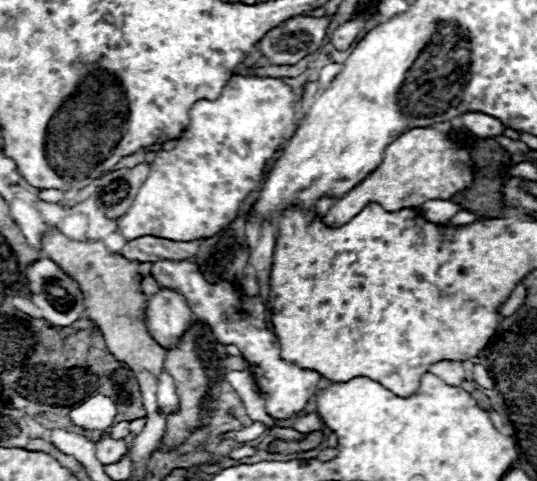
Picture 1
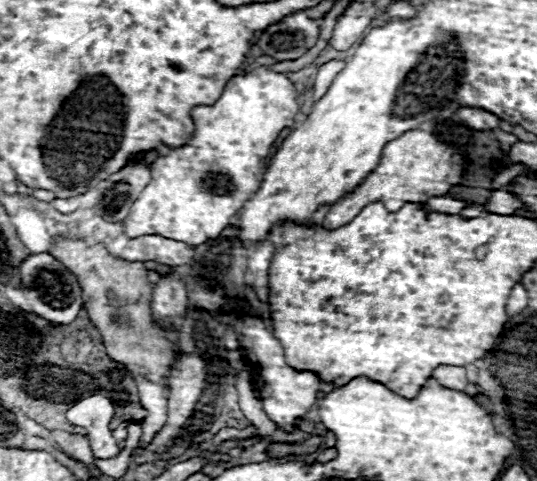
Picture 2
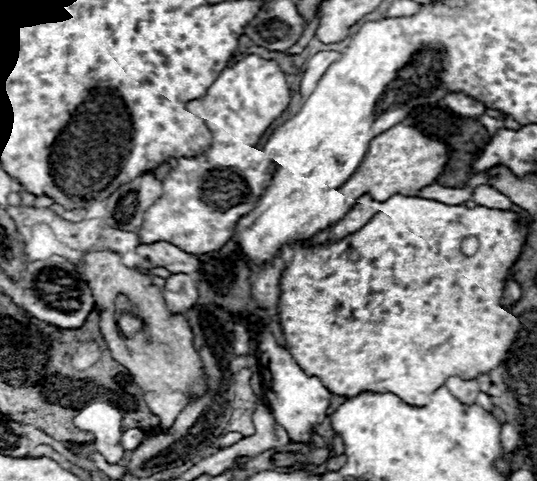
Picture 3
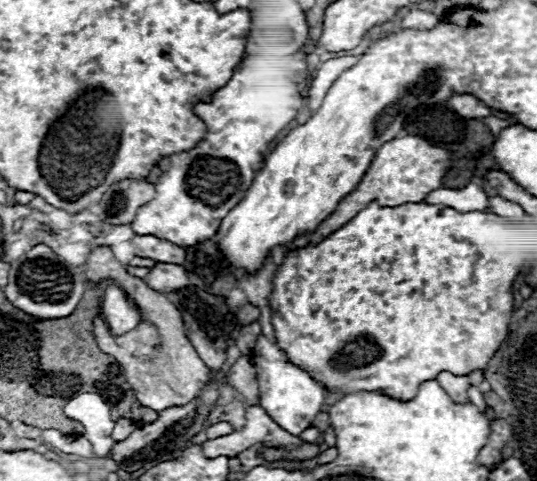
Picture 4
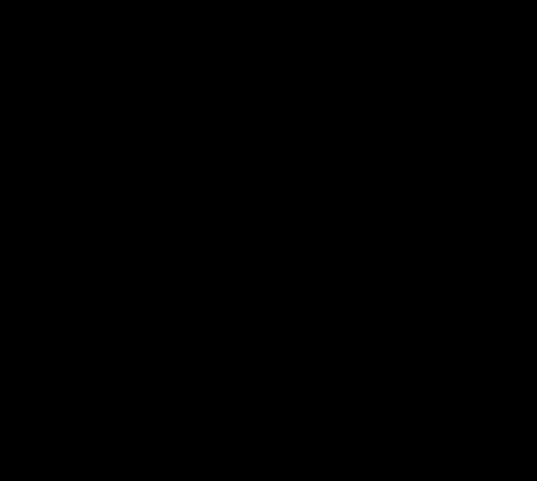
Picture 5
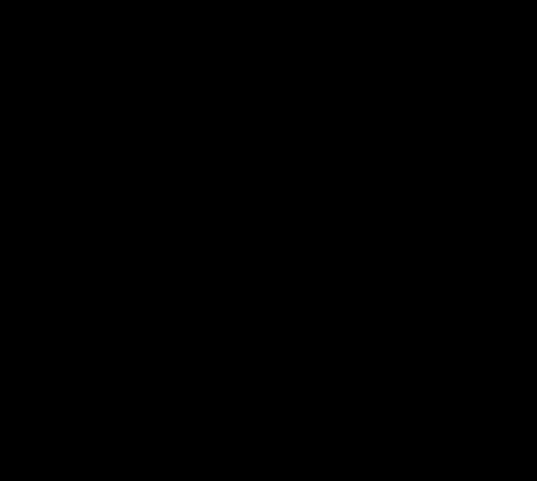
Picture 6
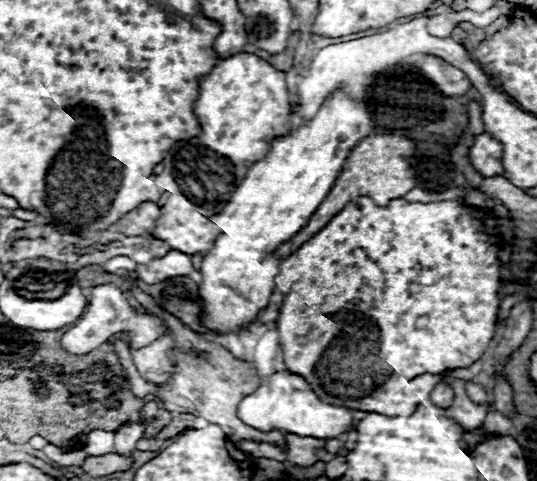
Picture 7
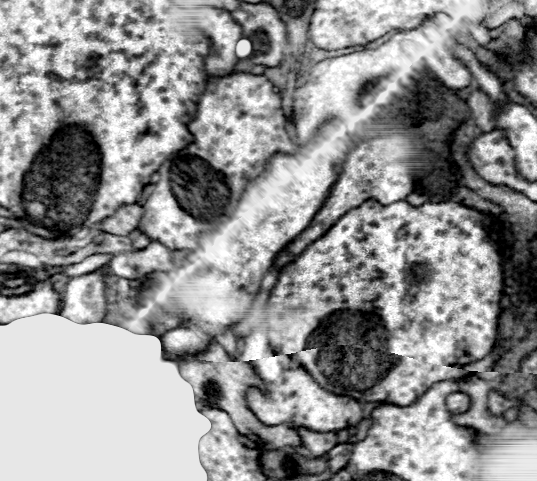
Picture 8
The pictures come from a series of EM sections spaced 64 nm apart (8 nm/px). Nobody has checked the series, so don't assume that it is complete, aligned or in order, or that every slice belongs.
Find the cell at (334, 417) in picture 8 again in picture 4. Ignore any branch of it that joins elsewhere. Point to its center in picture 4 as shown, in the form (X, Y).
(290, 396)

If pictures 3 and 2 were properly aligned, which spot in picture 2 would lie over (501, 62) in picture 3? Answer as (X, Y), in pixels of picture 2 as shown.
(511, 69)

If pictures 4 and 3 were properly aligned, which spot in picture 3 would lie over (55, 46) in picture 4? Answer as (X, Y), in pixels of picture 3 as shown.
(65, 53)

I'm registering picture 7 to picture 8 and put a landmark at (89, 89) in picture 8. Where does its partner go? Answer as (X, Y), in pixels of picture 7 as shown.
(94, 77)

